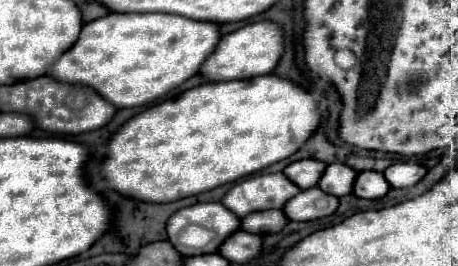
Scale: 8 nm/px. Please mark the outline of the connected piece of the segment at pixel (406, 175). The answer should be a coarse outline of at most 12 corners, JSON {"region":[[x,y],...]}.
{"region":[[395,163],[383,171],[397,189],[415,185],[427,169]]}

